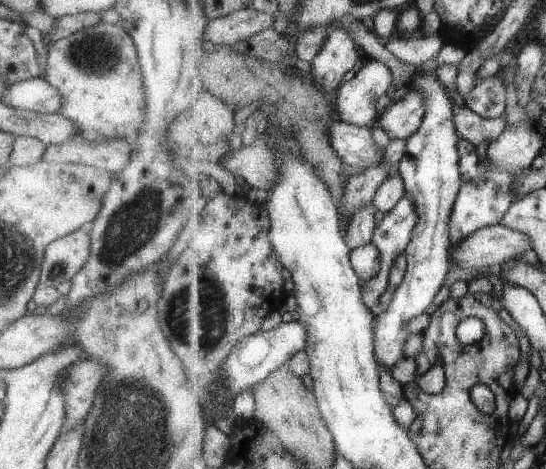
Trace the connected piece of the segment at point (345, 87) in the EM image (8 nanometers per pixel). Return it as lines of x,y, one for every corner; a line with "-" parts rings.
373,59
337,89
337,111
343,122
361,127
371,125
381,112
377,110
377,99
392,89
394,73

